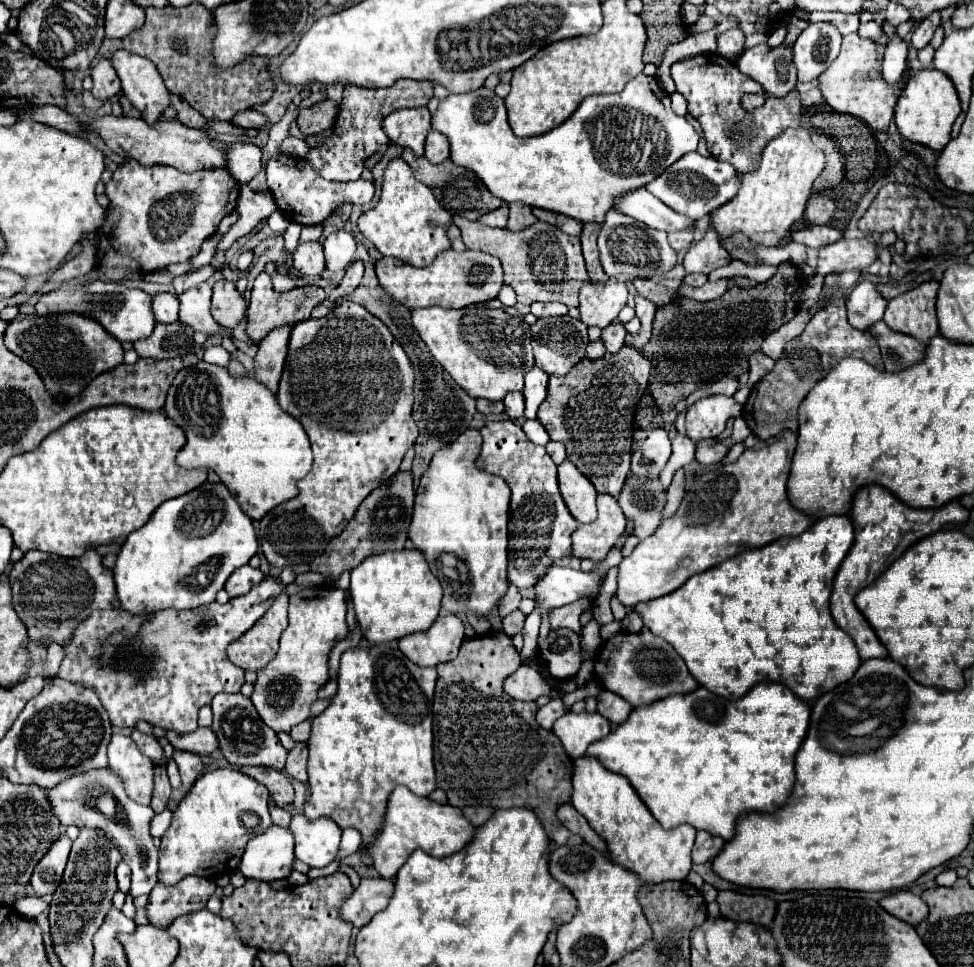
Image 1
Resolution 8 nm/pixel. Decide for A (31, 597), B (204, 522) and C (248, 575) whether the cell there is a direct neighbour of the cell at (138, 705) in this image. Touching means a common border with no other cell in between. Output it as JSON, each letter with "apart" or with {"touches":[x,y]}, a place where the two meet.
{"A":{"touches":[86,617]},"B":{"touches":[179,610]},"C":{"touches":[249,590]}}

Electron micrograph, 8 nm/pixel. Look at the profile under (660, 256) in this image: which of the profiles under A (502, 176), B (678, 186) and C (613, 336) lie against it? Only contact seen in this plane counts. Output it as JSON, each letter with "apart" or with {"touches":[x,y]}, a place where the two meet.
{"A":{"touches":[604,215]},"B":"apart","C":"apart"}

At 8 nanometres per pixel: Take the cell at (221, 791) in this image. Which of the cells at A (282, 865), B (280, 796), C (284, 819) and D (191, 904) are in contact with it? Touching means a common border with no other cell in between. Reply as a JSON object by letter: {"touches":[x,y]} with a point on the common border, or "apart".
{"A":{"touches":[248,841]},"B":{"touches":[257,781]},"C":{"touches":[269,813]},"D":{"touches":[186,877]}}

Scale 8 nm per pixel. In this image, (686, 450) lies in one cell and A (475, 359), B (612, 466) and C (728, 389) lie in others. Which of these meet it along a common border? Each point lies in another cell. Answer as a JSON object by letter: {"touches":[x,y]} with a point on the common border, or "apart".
{"A":"apart","B":"apart","C":"apart"}

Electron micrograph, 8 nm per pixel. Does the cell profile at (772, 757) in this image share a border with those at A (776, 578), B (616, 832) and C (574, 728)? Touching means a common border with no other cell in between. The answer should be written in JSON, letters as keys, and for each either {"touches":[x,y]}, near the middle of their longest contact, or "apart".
{"A":{"touches":[752,687]},"B":{"touches":[639,795]},"C":{"touches":[598,740]}}

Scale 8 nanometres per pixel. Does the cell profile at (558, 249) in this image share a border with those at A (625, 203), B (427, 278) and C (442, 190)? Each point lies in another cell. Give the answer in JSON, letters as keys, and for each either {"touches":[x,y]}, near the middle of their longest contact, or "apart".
{"A":"apart","B":{"touches":[491,255]},"C":{"touches":[465,217]}}

